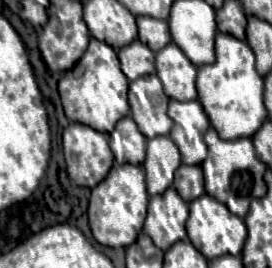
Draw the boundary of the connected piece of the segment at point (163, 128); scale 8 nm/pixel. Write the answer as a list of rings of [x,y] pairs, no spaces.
[[[155,74],[129,82],[129,104],[131,118],[137,122],[145,138],[169,134],[173,124],[167,116],[169,98],[165,96],[163,86]]]

